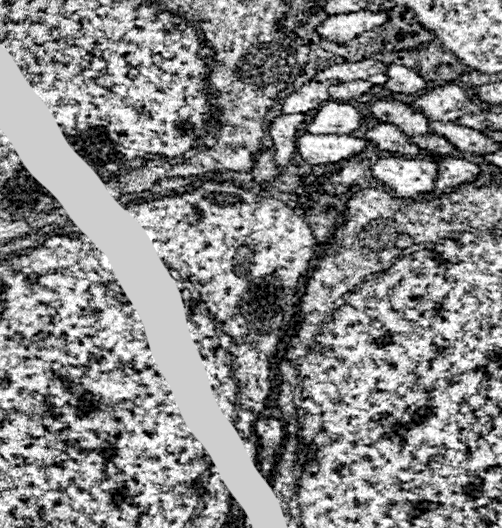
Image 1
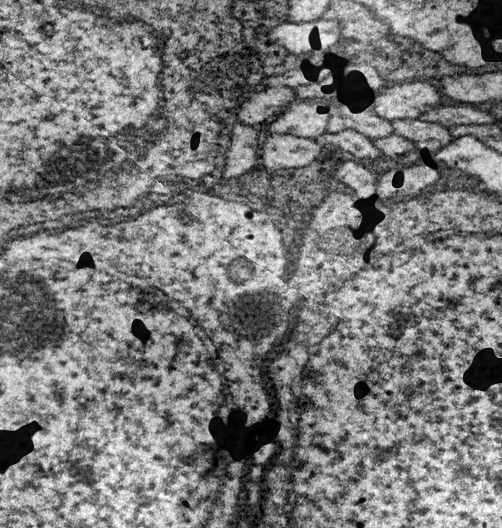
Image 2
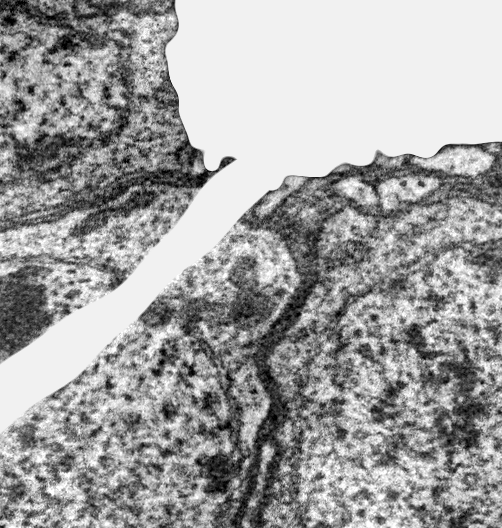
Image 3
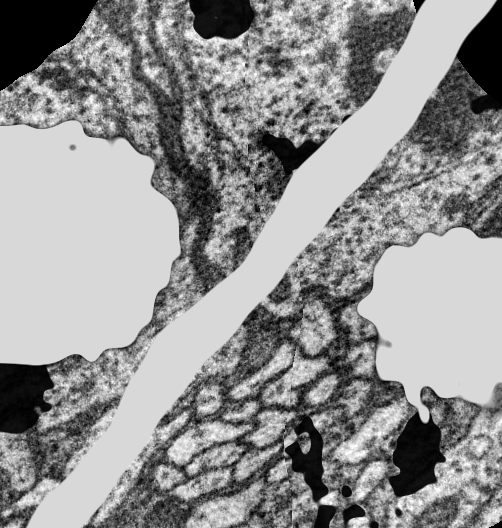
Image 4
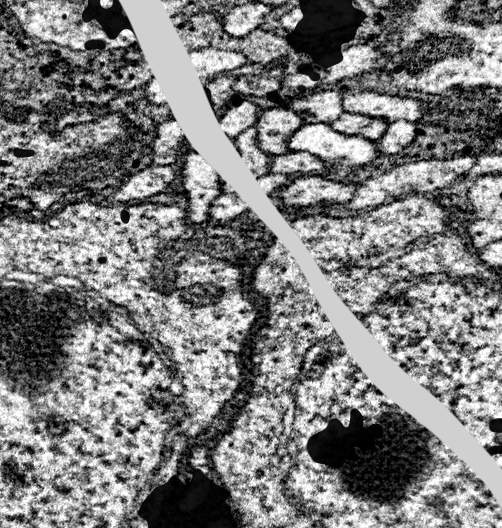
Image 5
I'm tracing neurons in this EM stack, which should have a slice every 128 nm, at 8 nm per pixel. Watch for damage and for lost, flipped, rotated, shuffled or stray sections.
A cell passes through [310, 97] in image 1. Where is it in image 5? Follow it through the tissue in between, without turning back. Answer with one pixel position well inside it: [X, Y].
[170, 135]

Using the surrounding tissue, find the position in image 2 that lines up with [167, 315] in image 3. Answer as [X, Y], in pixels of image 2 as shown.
[165, 309]

